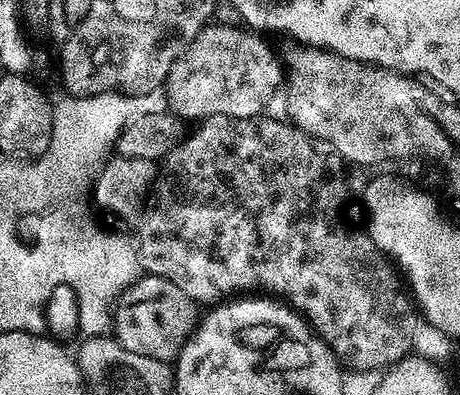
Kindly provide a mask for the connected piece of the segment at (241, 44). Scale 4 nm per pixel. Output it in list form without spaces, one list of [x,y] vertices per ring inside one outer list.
[[[217,22],[207,24],[172,62],[164,85],[164,104],[183,121],[200,122],[208,116],[228,116],[232,120],[257,116],[267,111],[266,103],[283,85],[283,69],[256,37],[259,35],[237,27]]]

